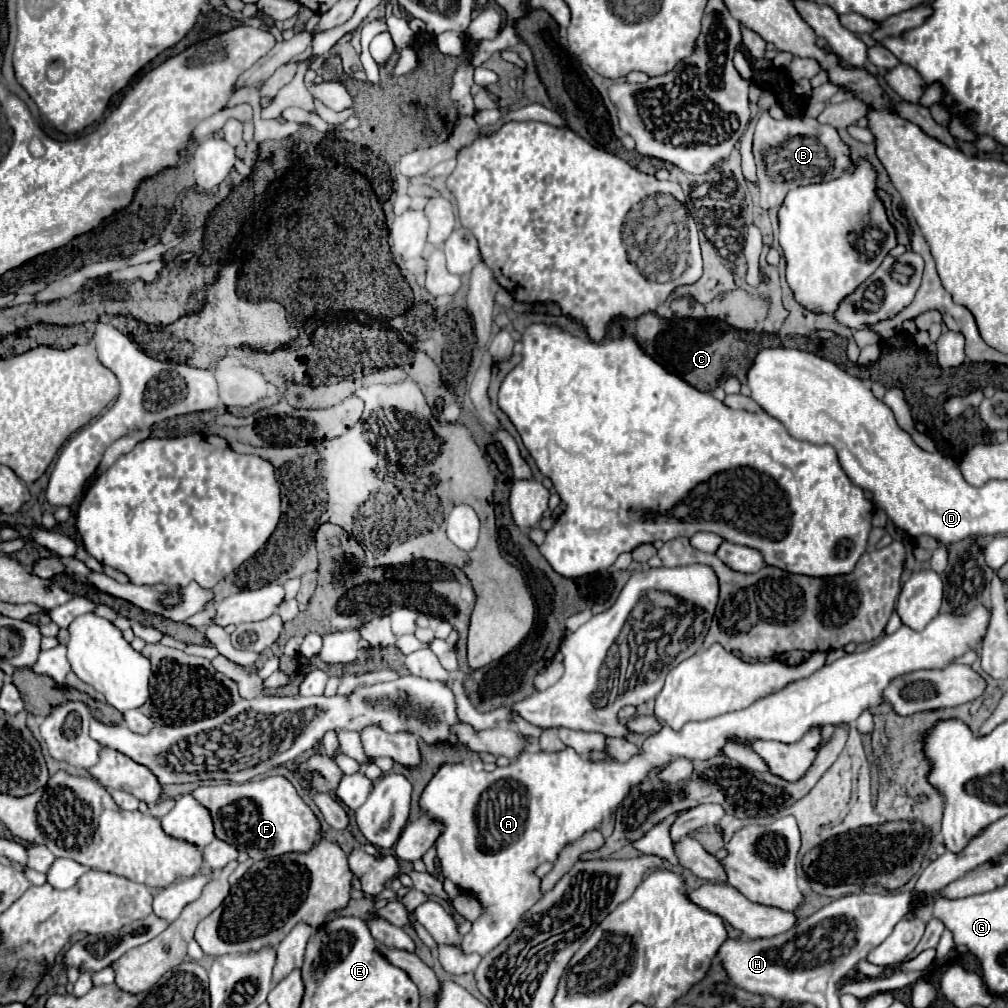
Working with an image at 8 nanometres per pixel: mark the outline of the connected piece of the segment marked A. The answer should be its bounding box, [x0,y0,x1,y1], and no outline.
[420,604,990,956]

